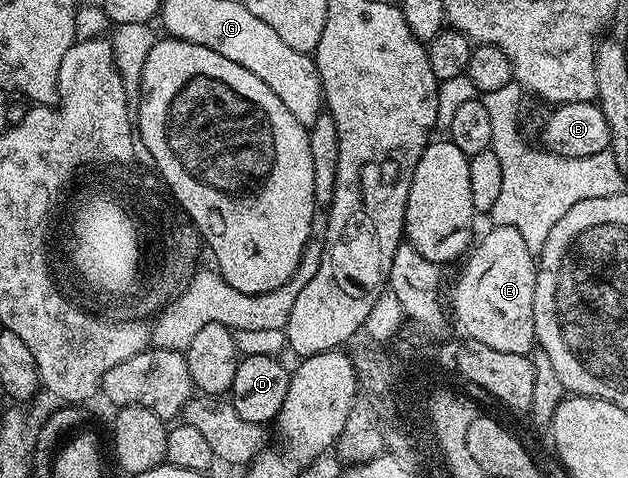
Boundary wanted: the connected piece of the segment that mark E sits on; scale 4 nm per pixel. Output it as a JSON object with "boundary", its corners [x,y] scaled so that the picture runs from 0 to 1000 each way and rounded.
{"boundary":[[[793,469],[780,479],[766,504],[761,500],[752,513],[744,542],[732,554],[734,571],[721,603],[718,661],[728,667],[745,709],[769,715],[782,732],[842,745],[855,720],[849,646],[855,544],[850,527],[839,523],[839,506],[833,506],[820,473]]]}

